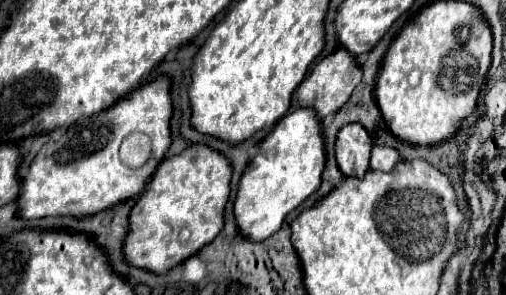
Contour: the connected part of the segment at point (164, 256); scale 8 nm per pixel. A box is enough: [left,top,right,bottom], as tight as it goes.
[123,145,231,273]

